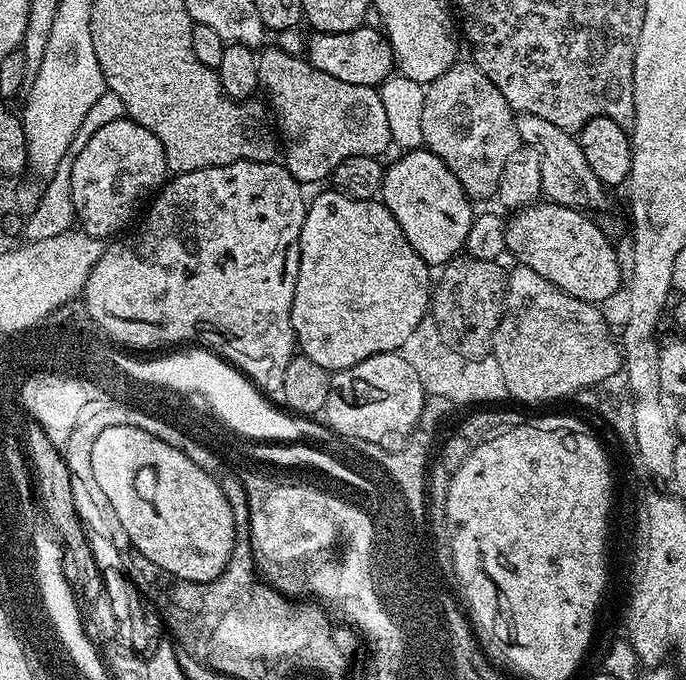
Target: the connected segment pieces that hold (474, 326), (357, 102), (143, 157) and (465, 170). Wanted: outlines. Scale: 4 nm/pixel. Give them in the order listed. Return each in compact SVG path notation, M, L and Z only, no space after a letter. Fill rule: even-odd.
M461 254L439 269L440 280L435 281L430 297L430 318L438 326L438 334L442 334L442 342L454 350L454 354L462 354L469 362L488 360L492 354L492 339L498 330L498 322L504 316L504 303L508 289L508 272L503 263L486 258L474 258Z
M275 46L268 47L256 58L260 88L268 91L267 103L270 108L272 103L276 111L274 124L282 141L282 163L295 180L309 186L315 180L327 181L333 170L346 162L346 158L383 157L392 139L390 122L386 122L386 109L382 107L382 98L376 88L342 82L318 70L304 56L286 54Z
M127 118L107 123L74 161L70 187L79 231L103 240L123 233L136 207L143 205L165 183L168 175L162 142L158 142L146 126L138 126Z
M457 62L424 89L424 105L422 106L422 138L423 147L434 153L442 162L446 162L448 169L458 178L462 190L473 201L493 199L498 190L498 182L502 178L502 170L506 170L506 162L522 146L518 126L517 113L502 98L498 86L482 74L477 64L471 62Z

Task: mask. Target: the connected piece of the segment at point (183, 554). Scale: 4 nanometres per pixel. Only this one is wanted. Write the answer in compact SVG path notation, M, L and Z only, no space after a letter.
M120 425L110 426L103 430L94 441L91 451L91 465L94 470L93 485L98 489L99 495L108 499L108 504L112 507L112 512L116 515L119 531L125 532L128 536L128 543L139 555L145 556L155 566L160 568L161 573L174 576L177 581L188 581L190 583L209 583L212 579L218 578L227 568L230 559L230 552L234 547L234 517L230 512L230 505L226 502L226 497L220 489L220 481L212 472L200 469L182 452L174 446L167 445L161 438L156 438L153 434L148 434L144 430L136 429L134 426Z

